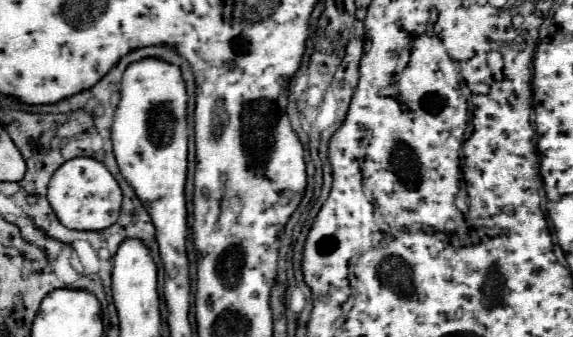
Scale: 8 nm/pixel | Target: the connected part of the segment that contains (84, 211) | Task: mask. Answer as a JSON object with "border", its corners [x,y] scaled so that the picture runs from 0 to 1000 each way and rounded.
{"border":[[[159,466],[126,469],[108,487],[82,561],[82,591],[98,629],[101,653],[126,682],[182,682],[195,671],[209,641],[213,611],[213,564],[188,499]]]}

